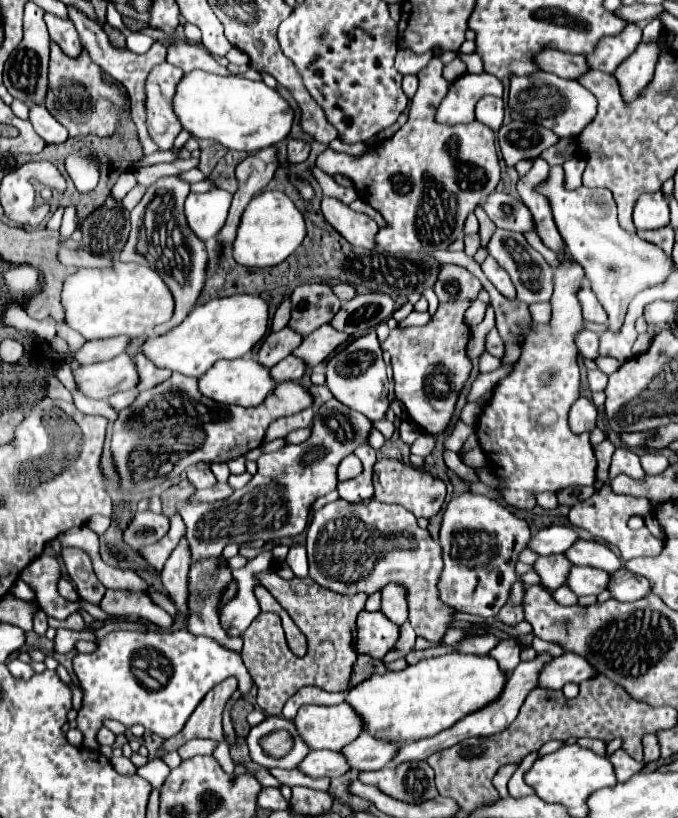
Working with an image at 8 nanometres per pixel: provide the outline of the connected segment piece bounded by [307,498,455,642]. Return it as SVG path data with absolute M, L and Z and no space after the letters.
M335 500L317 510L307 528L307 554L309 554L309 576L323 588L329 588L339 594L373 594L383 590L389 582L397 582L407 590L407 606L409 606L409 622L417 636L423 636L429 642L439 642L447 632L447 624L451 622L451 614L455 612L447 604L439 600L439 574L443 570L441 548L429 536L427 530L417 526L417 518L405 510L403 506L383 504L373 500L367 502L345 502Z

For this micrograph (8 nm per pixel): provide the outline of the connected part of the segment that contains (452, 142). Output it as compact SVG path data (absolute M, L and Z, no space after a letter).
M433 58L429 66L419 74L419 90L411 100L409 120L399 128L391 138L383 140L379 146L367 148L361 156L339 154L331 148L323 150L317 156L317 168L327 174L343 174L351 178L357 194L373 206L387 222L385 228L379 228L375 234L375 244L385 252L435 252L445 250L453 240L463 236L463 224L469 212L473 212L497 186L501 178L501 168L495 146L495 132L483 122L475 120L471 124L443 126L435 122L435 110L447 94L449 82L441 74L443 62Z

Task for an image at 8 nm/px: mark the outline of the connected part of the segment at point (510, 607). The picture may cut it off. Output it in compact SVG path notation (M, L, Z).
M517 580L513 584L513 592L511 592L511 600L505 604L505 608L501 610L501 614L497 616L499 622L507 624L507 626L515 626L517 622L521 622L523 616L523 582Z

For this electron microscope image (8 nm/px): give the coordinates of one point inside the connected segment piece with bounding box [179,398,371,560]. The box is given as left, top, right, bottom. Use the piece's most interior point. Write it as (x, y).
(275, 504)

